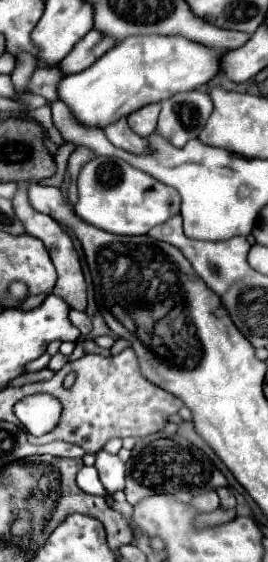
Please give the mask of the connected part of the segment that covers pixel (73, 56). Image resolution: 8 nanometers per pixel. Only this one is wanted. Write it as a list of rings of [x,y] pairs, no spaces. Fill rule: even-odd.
[[[90,30],[72,50],[70,54],[60,62],[60,72],[66,74],[76,74],[92,66],[106,50],[114,46],[114,40],[108,40],[108,36],[102,36],[96,30]]]

